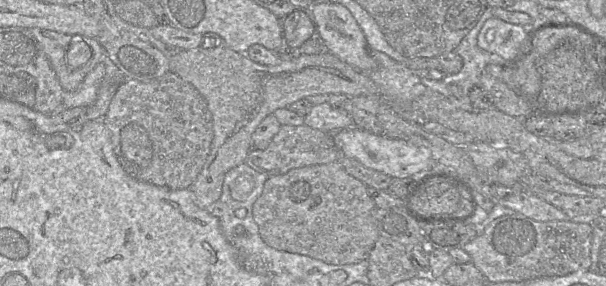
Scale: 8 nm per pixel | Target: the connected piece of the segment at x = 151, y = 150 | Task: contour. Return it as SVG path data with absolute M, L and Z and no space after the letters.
M168 72L148 82L124 82L103 118L111 133L114 152L126 171L137 180L169 189L189 188L200 174L211 150L212 115L202 95L177 74Z

